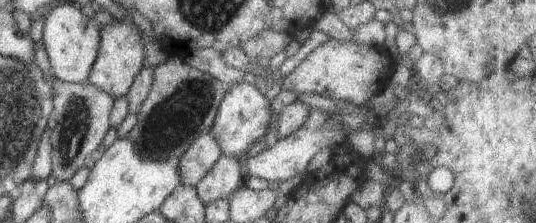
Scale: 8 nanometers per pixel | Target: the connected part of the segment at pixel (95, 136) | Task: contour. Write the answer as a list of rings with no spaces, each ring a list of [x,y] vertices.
[[[33,44],[35,63],[44,72],[46,78],[52,80],[53,112],[56,117],[56,126],[52,130],[50,142],[52,143],[52,176],[58,182],[70,182],[75,174],[84,167],[88,157],[91,157],[102,144],[110,127],[110,112],[115,100],[106,92],[98,90],[90,82],[66,83],[54,76],[54,68],[47,60],[43,44]]]

